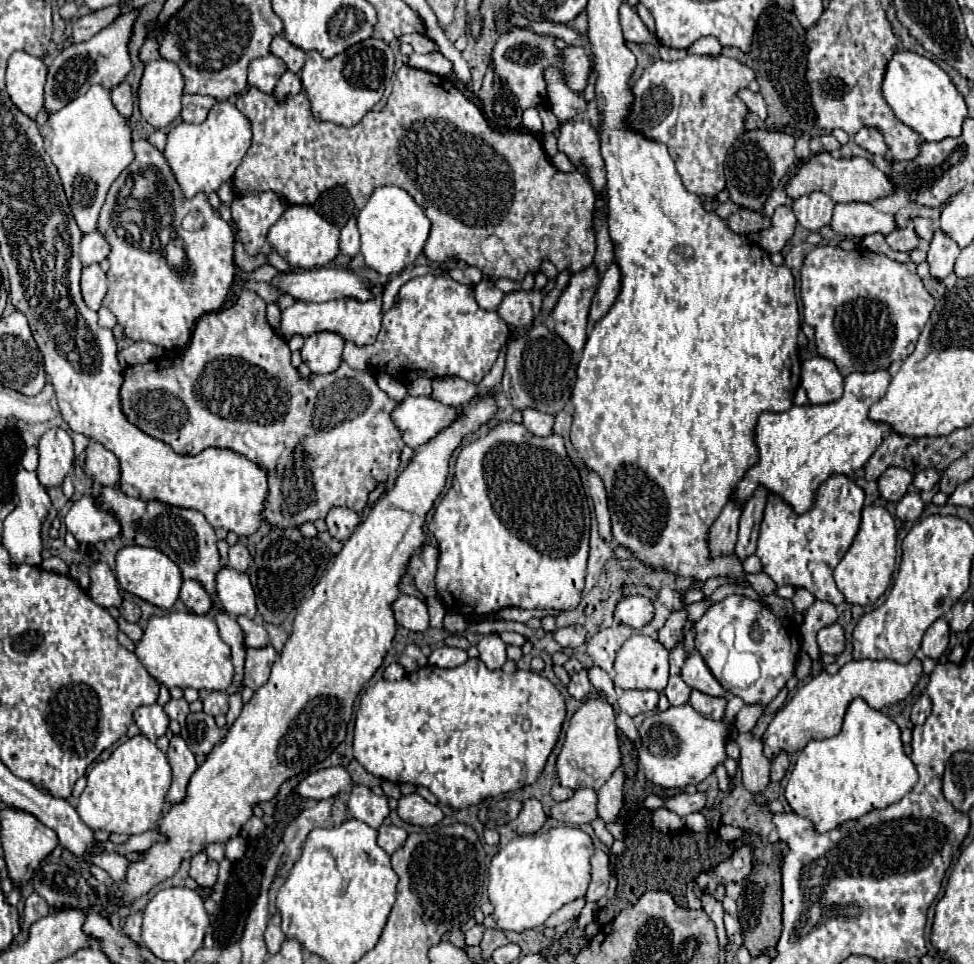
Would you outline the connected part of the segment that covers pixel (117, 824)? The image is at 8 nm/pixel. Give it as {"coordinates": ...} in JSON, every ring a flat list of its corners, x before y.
{"coordinates":[[143,734,119,744,107,760,97,762,87,774,87,786,77,800,77,814,93,830,117,834,143,834,153,830,165,808,165,794,171,784,167,756]]}

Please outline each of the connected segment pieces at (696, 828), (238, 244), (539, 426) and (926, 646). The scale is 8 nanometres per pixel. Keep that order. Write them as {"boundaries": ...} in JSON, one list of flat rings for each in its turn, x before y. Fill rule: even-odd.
{"boundaries":[[[701,812,685,816,685,826,693,832,705,832,707,830,707,822,705,822,705,816]],[[235,236,235,262,238,266,241,266,243,270,253,270,257,266,262,266,266,264,266,257,263,254,258,254,256,256,250,256,244,249,241,240,238,236]],[[527,408,523,412,523,426,535,436,549,436,553,430,553,422,555,422,555,416,551,414,545,414,533,408]],[[939,618,925,632,921,650,923,650,925,656,929,656,933,660,939,660,947,652,947,648,949,648,949,624,943,618]]]}

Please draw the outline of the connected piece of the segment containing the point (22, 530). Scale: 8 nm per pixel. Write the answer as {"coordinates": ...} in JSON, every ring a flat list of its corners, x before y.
{"coordinates":[[21,468,15,476,15,490,17,490,17,506,15,510,3,520,3,540,1,546,7,548,9,556,11,556,11,564,31,564,31,566,39,566,41,564,41,524,47,516,47,512,51,510,51,498,47,494,47,488,39,482,37,472,29,472,25,468]]}

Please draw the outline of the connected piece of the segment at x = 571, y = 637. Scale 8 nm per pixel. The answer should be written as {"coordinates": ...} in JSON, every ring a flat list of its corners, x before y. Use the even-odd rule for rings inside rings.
{"coordinates":[[575,624,575,626,565,626,565,628,557,628,553,632,555,642,559,642,563,648,577,648,581,646,587,638,585,638,585,628]]}

